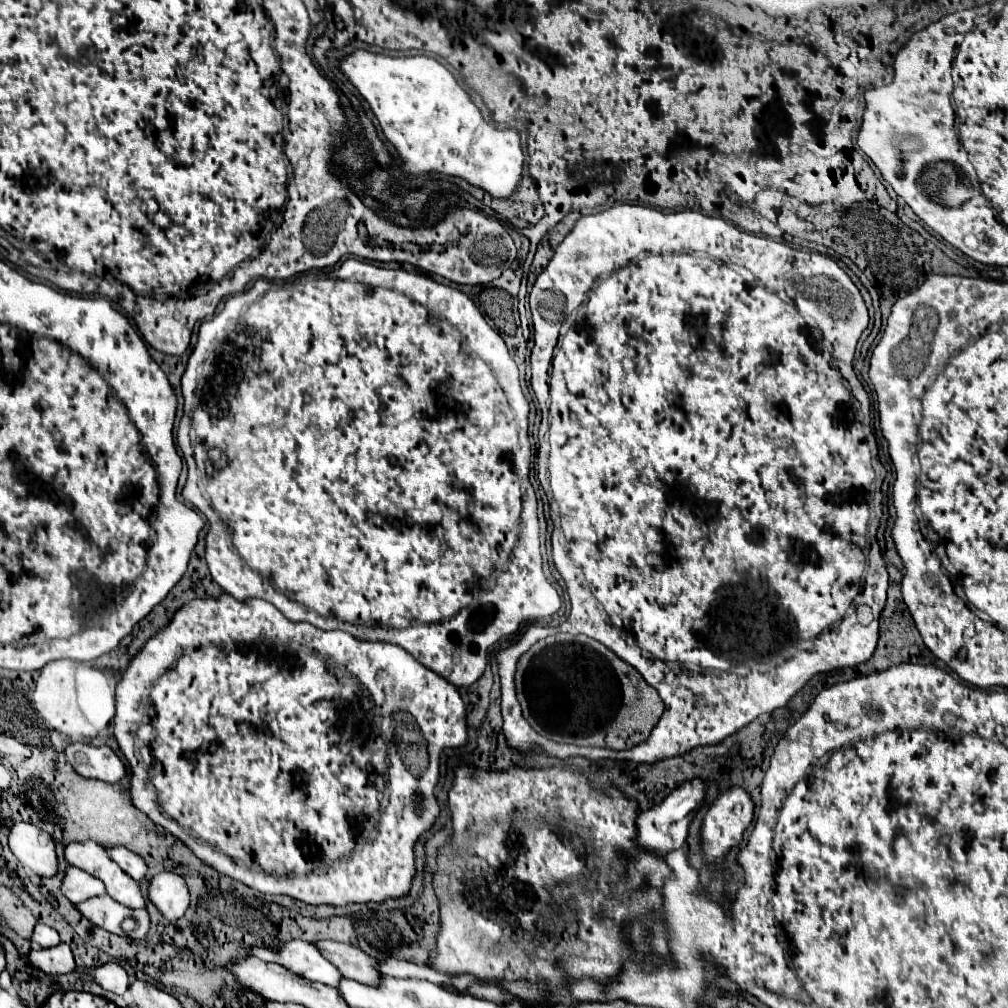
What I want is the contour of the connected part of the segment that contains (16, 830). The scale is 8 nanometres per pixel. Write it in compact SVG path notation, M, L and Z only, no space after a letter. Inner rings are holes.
M19 821L11 827L9 847L15 857L41 877L55 877L59 873L59 861L55 853L55 841L43 829Z

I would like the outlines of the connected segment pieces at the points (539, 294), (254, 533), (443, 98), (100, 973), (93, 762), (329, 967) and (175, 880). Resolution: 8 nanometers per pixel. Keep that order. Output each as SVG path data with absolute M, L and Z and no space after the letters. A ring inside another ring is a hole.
M625 203L625 205L615 205L611 209L605 209L597 215L581 217L575 223L571 233L555 249L555 255L549 261L547 269L537 277L531 289L529 305L531 305L533 327L535 327L535 347L531 353L531 369L535 371L535 375L531 379L531 387L543 411L543 423L539 431L541 444L539 444L536 457L537 479L548 497L553 525L557 526L553 533L553 545L555 545L553 563L557 565L557 571L563 577L567 585L567 593L571 597L571 613L567 621L555 629L555 633L583 633L595 641L601 641L611 651L615 651L617 657L631 663L645 677L645 681L659 691L661 699L665 701L665 713L661 715L661 721L657 723L655 731L645 743L639 743L637 747L625 749L625 751L603 749L603 747L561 745L561 743L553 743L551 739L537 735L537 731L533 731L533 727L529 727L527 719L523 719L521 715L521 705L517 701L514 679L520 657L539 639L539 631L536 631L538 632L536 636L535 630L533 631L534 625L531 625L515 645L495 653L499 677L501 677L501 709L503 709L503 719L505 719L503 733L507 737L507 743L519 751L529 751L533 745L541 745L549 755L555 755L559 759L583 755L587 759L609 757L609 759L627 759L627 761L637 761L637 763L657 763L661 759L685 755L693 751L695 747L717 745L725 737L753 723L759 715L773 713L775 709L785 707L787 701L819 671L855 667L855 665L869 661L879 641L879 617L885 607L885 591L887 591L887 575L881 571L887 571L887 567L881 557L881 547L877 545L875 529L871 529L869 567L873 567L873 571L867 571L869 579L865 579L865 587L861 591L863 571L867 567L867 549L869 549L867 525L871 517L869 499L873 499L871 483L875 483L877 473L871 465L871 453L869 453L869 445L865 439L865 435L875 435L875 432L870 432L874 430L870 416L870 394L863 389L861 381L857 379L853 371L855 347L857 347L861 333L867 329L869 313L851 277L833 259L817 251L811 251L811 253L799 251L799 249L793 249L789 245L783 245L771 239L755 237L751 233L743 233L743 239L739 239L739 229L721 217L709 217L699 211L663 213L653 207ZM751 387L765 387L769 395L765 395L765 391L751 391ZM855 597L857 597L857 605L865 603L871 607L873 611L871 623L863 625L857 617L857 609L853 607L849 609L849 603L853 603ZM603 611L611 617L611 621L621 623L621 627L627 633L631 633L635 639L621 635L607 621L607 615ZM667 665L679 667L679 673L671 673L675 675L673 679L669 679L671 675L667 675L669 673Z
M349 258L339 269L332 270L329 275L321 273L319 277L309 277L309 279L301 279L301 281L297 279L295 283L293 281L279 283L279 281L259 278L249 291L231 295L225 301L223 311L219 315L215 315L211 321L205 321L201 325L199 341L197 341L195 347L181 377L181 389L183 389L183 399L185 399L183 407L189 407L189 403L193 403L191 413L185 413L181 417L181 425L179 425L179 445L181 445L183 457L185 457L185 463L187 463L187 469L189 469L189 477L187 477L187 483L183 487L183 491L185 491L183 497L191 505L195 505L209 523L209 533L205 537L205 559L209 563L209 571L211 571L211 577L213 577L215 583L217 583L217 579L233 581L233 583L219 583L225 593L233 595L239 601L253 599L253 597L265 599L265 601L273 603L289 621L307 621L307 623L311 623L311 625L324 631L327 631L327 629L343 629L343 631L351 633L355 639L387 641L387 643L399 645L409 655L413 655L413 659L417 659L421 665L435 671L437 675L441 675L443 679L447 679L455 687L469 687L483 675L483 669L485 669L485 663L487 663L487 653L501 637L515 635L523 623L549 618L559 611L559 607L561 607L559 593L545 579L543 567L541 567L537 499L535 489L529 478L533 451L529 439L521 439L521 435L527 435L529 401L527 401L527 397L521 389L519 369L517 369L515 361L511 359L503 337L491 325L485 323L485 318L479 307L463 291L459 291L455 287L449 287L449 285L443 285L443 283L437 283L435 279L431 279L423 273L409 273L409 271L403 271L402 268L381 269L381 266Z
M355 49L351 55L339 61L339 69L369 103L375 119L381 125L385 139L397 149L403 177L419 177L423 173L453 175L465 179L469 185L487 191L495 199L509 199L519 189L523 181L525 155L517 129L513 127L497 129L495 125L485 121L481 109L473 103L469 93L457 83L455 75L437 59L427 55L393 57L385 53L373 53L367 49Z
M107 963L95 969L95 981L107 991L123 995L131 987L133 977L119 963Z
M73 743L65 749L65 755L75 771L83 777L119 783L127 775L125 763L113 753L109 745L93 747L85 743Z
M291 941L285 943L279 949L267 949L259 947L251 951L255 957L267 961L267 963L281 963L283 967L289 967L297 975L303 975L307 979L325 983L329 987L337 987L343 979L341 971L323 957L323 953L309 941Z
M173 871L159 873L151 879L149 897L169 921L183 917L183 913L187 911L189 901L191 901L185 877L173 873Z

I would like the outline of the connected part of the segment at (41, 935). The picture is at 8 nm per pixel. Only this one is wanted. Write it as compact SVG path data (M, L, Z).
M37 923L31 941L33 941L35 945L43 947L43 949L49 949L49 947L59 945L59 943L61 943L61 937L59 937L59 933L57 933L53 927L49 927L49 925L45 925L45 923Z

